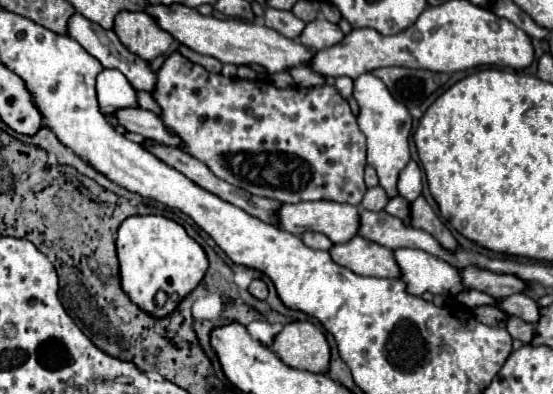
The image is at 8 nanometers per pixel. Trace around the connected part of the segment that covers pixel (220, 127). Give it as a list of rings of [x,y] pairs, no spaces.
[[[174,50],[166,56],[156,74],[152,98],[160,106],[160,118],[168,124],[168,132],[176,132],[176,136],[180,136],[178,148],[204,162],[212,174],[228,180],[232,186],[280,202],[332,200],[358,206],[364,198],[366,138],[356,124],[356,116],[352,114],[348,100],[330,84],[280,90],[268,82],[212,74]]]

